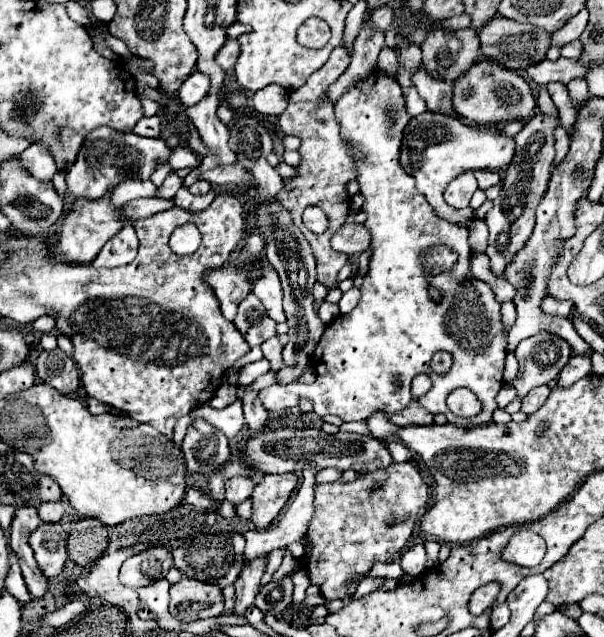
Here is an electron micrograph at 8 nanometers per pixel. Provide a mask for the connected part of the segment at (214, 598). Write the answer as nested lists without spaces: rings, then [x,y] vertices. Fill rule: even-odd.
[[[184,577],[170,587],[170,613],[182,621],[198,621],[208,617],[218,617],[224,611],[224,599],[220,587]]]

